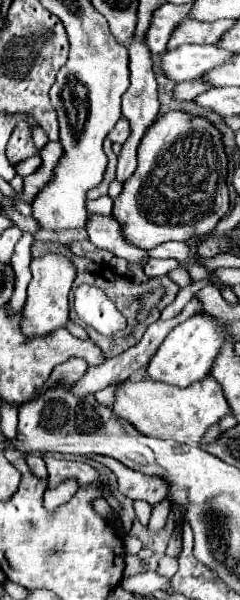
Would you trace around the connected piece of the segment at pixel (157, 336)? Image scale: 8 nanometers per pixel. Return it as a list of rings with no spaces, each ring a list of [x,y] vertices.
[[[192,299],[186,307],[184,307],[184,311],[178,315],[178,317],[174,317],[174,319],[168,319],[168,321],[162,321],[162,319],[158,319],[156,323],[152,323],[152,325],[148,325],[148,329],[146,329],[146,333],[144,333],[144,337],[134,345],[134,347],[130,347],[128,351],[124,351],[124,353],[120,353],[118,357],[112,357],[112,359],[106,359],[106,361],[102,361],[100,365],[90,365],[88,367],[88,371],[86,371],[86,375],[82,377],[82,379],[78,379],[78,383],[74,383],[72,385],[72,393],[74,395],[92,395],[92,393],[96,393],[96,391],[100,391],[100,389],[104,389],[104,387],[108,387],[108,385],[116,385],[116,383],[120,383],[120,381],[126,381],[126,379],[130,379],[138,369],[144,369],[148,363],[150,363],[150,359],[152,359],[152,355],[156,353],[156,349],[160,347],[160,343],[166,339],[166,335],[178,325],[178,323],[182,323],[182,321],[186,321],[192,313],[196,313],[198,309],[202,309],[202,305],[196,301],[196,299]]]

